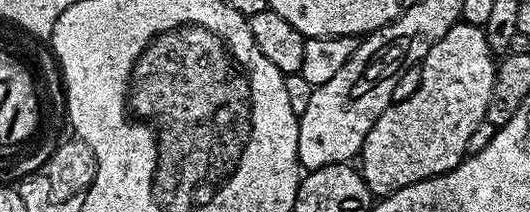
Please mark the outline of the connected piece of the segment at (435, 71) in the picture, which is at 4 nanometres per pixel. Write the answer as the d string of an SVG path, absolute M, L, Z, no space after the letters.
M455 23L453 29L449 29L449 33L445 33L445 37L441 37L441 41L437 41L437 45L429 49L417 71L419 88L403 100L400 98L392 102L391 106L385 109L385 113L377 117L373 129L369 129L369 137L365 137L363 142L361 170L365 185L369 185L372 196L392 195L397 193L397 189L405 189L405 185L449 173L458 163L463 162L467 155L469 136L477 130L477 125L481 125L481 121L487 118L496 66L482 27L474 27L471 23Z

